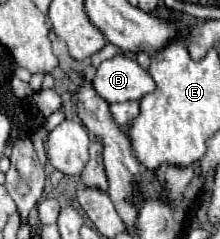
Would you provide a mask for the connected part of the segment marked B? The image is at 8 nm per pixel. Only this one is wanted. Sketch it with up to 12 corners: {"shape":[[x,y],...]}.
{"shape":[[129,56],[97,68],[93,86],[109,104],[155,90],[149,72]]}

